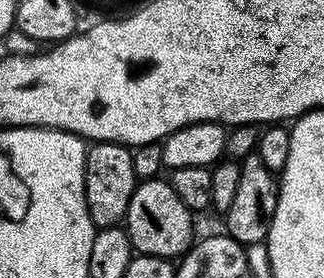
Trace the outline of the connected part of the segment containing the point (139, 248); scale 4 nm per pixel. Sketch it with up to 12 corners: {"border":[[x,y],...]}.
{"border":[[144,179],[126,228],[145,257],[179,258],[194,214],[164,179]]}

